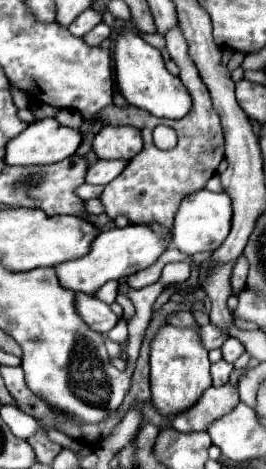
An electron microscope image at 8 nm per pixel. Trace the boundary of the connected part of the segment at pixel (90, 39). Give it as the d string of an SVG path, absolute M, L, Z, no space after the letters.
M99 22L91 32L87 32L87 36L83 36L83 42L87 42L89 46L99 46L103 40L107 40L111 34L111 28L105 22Z

